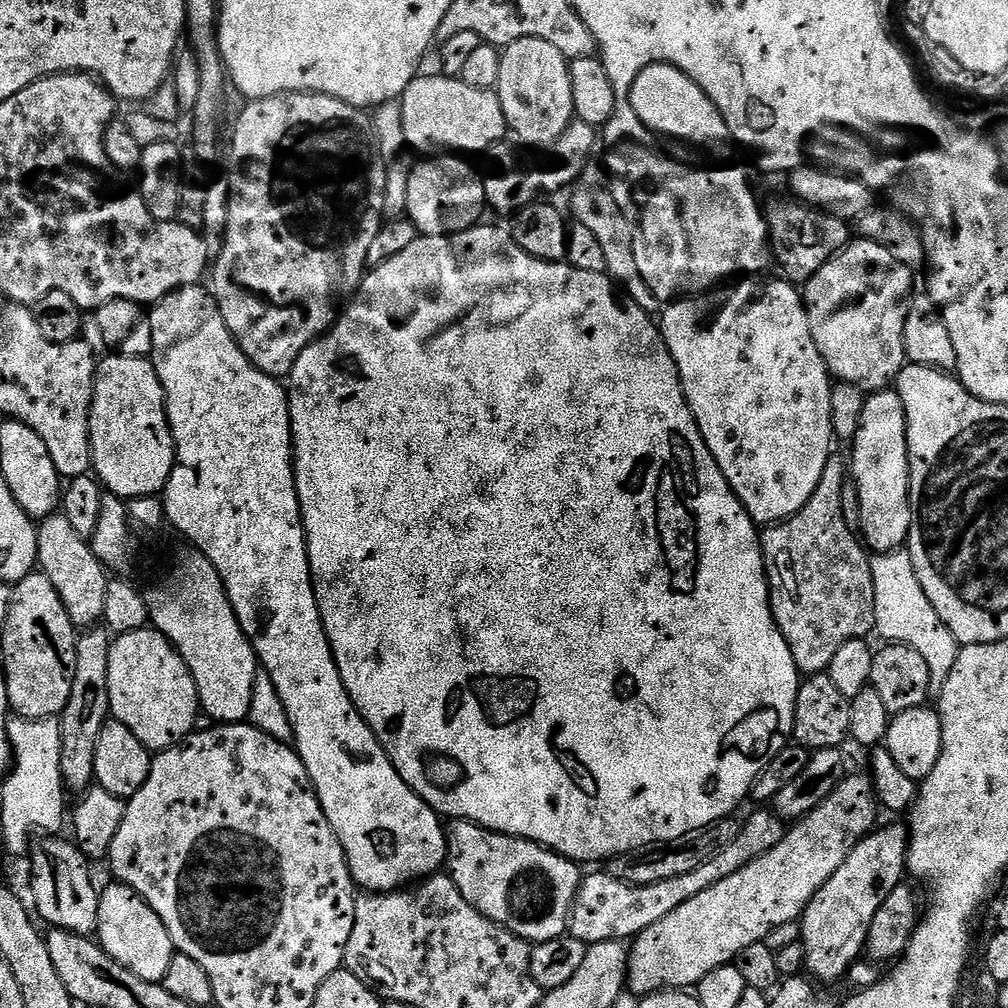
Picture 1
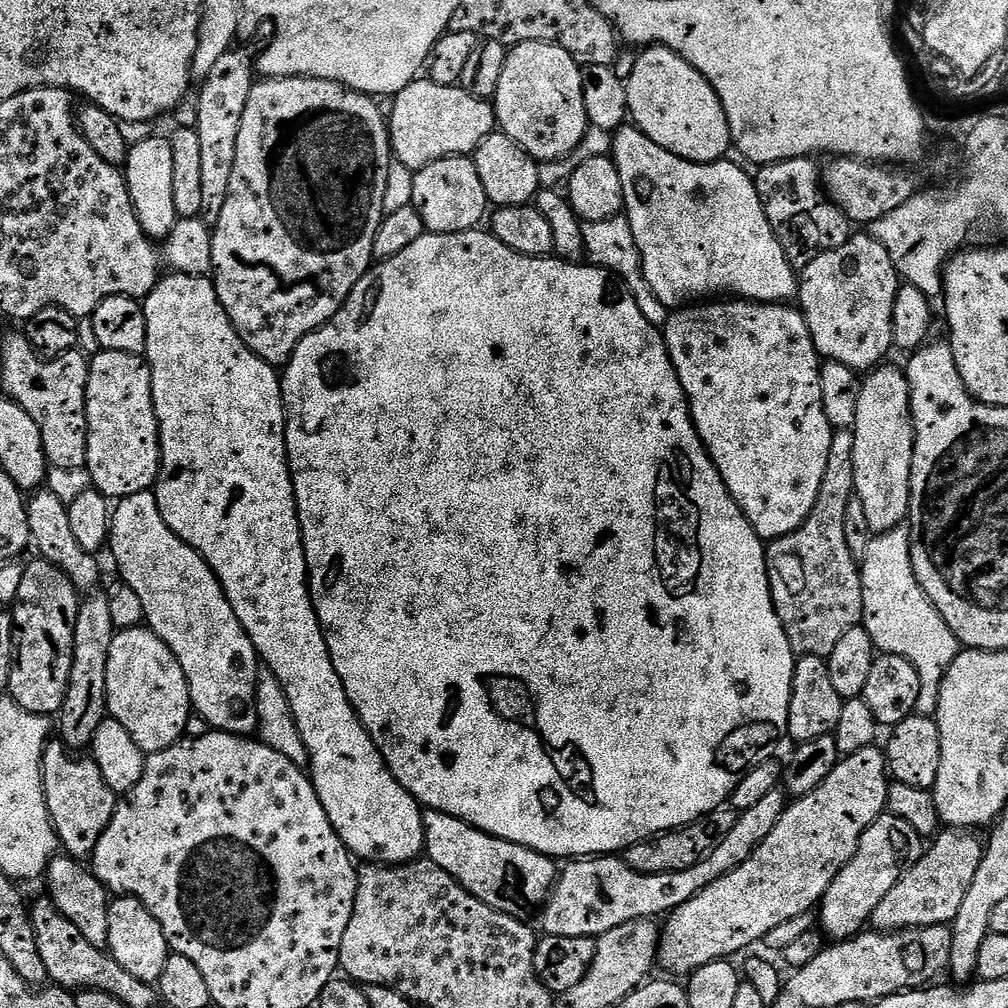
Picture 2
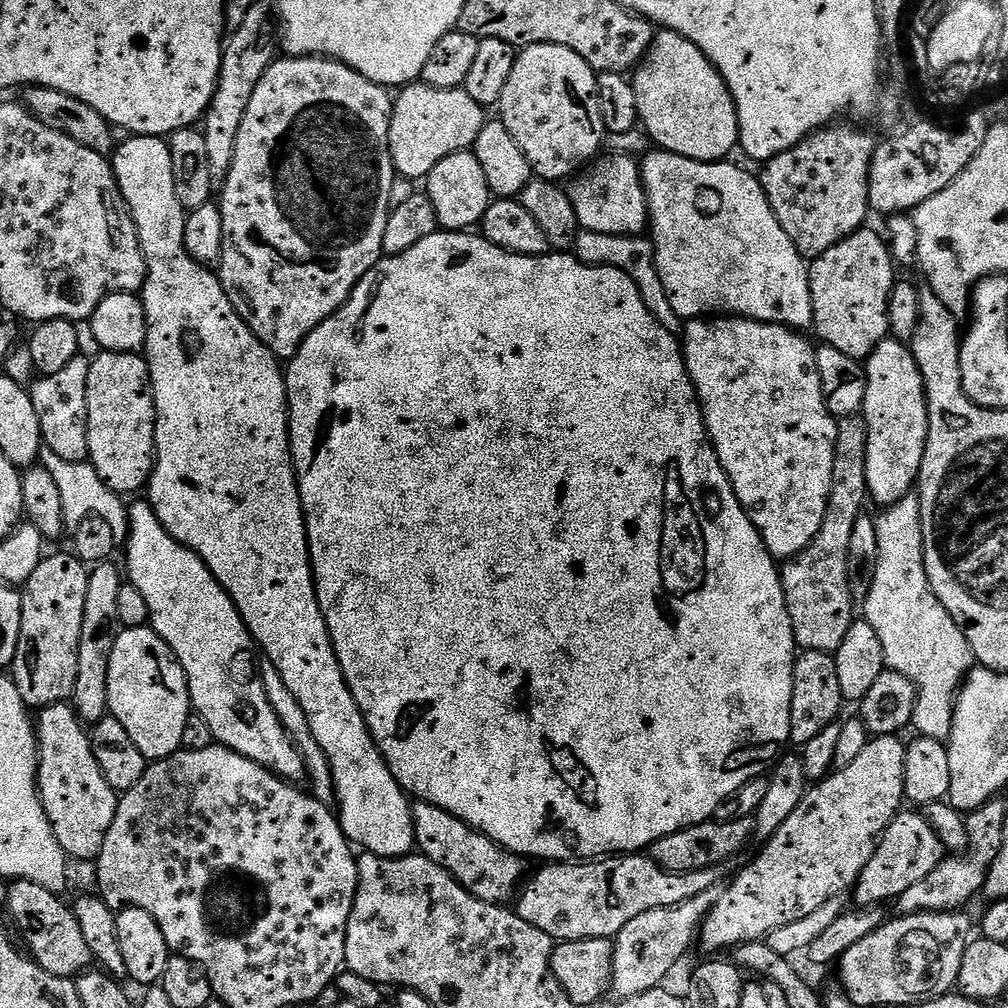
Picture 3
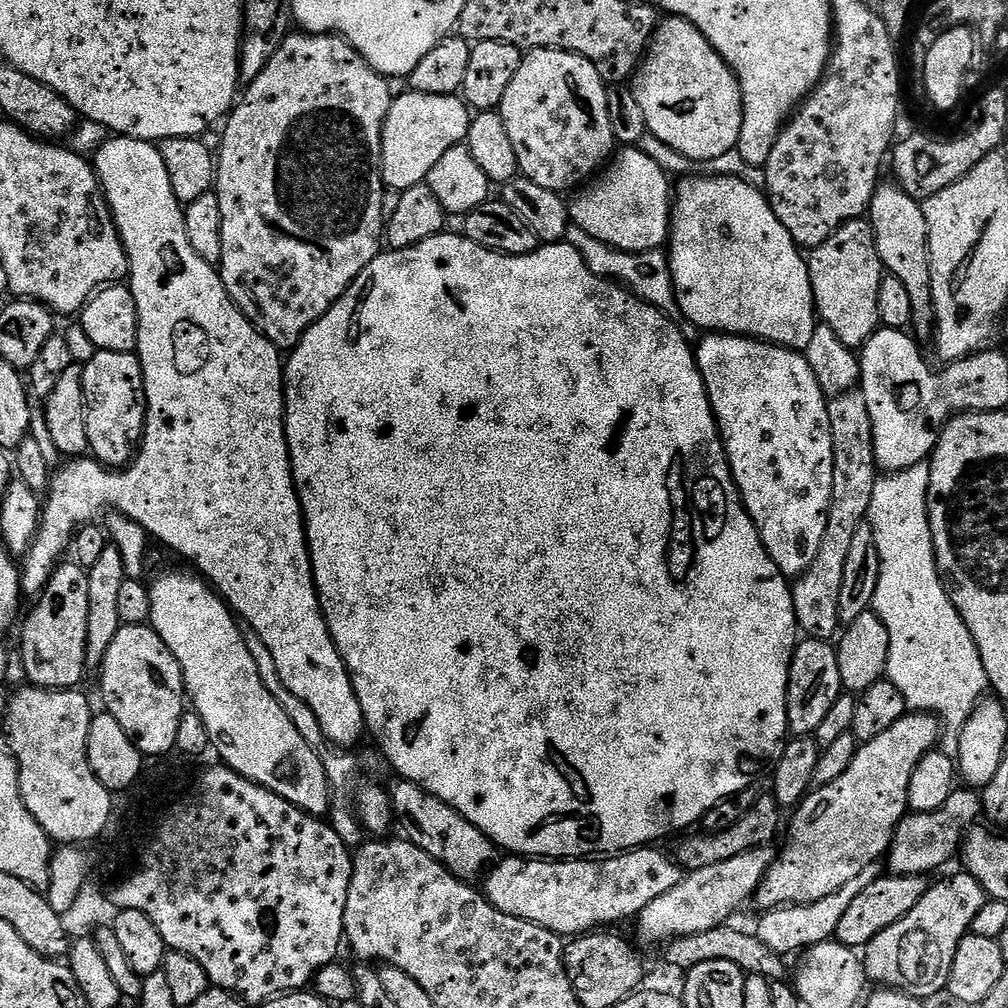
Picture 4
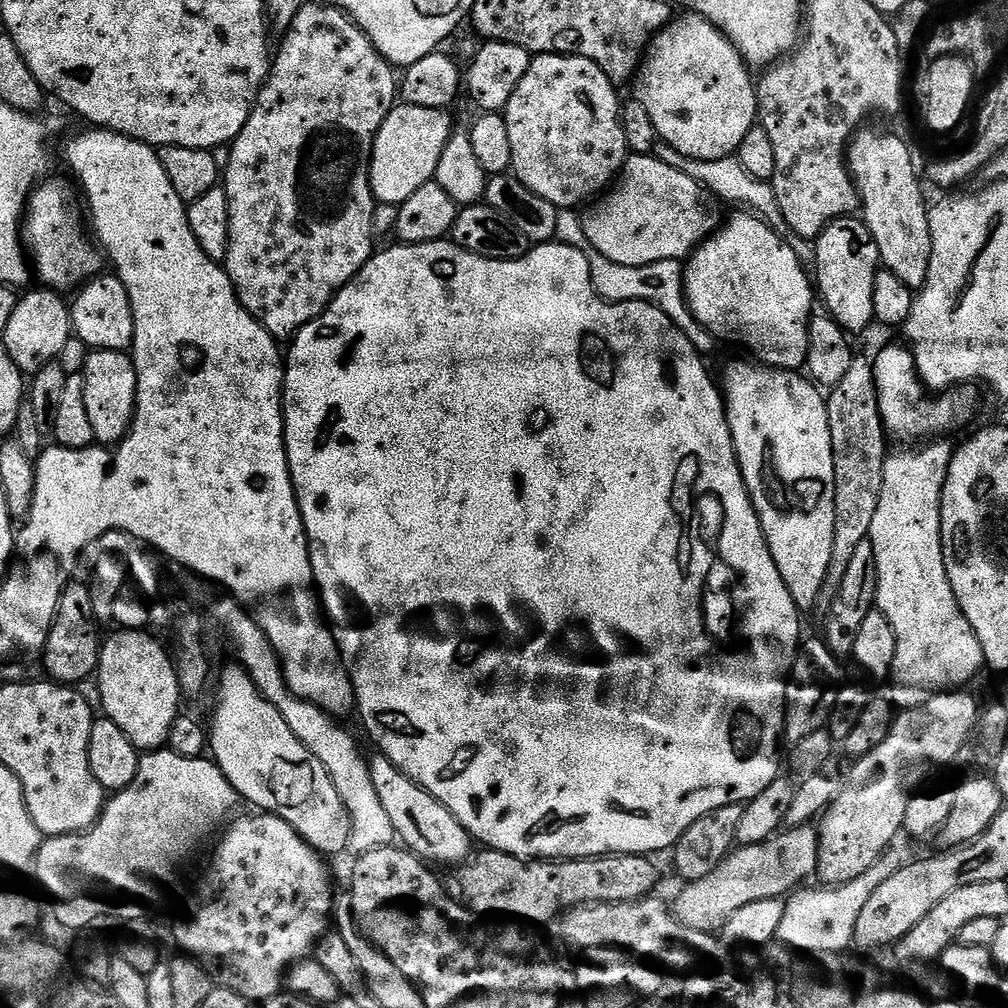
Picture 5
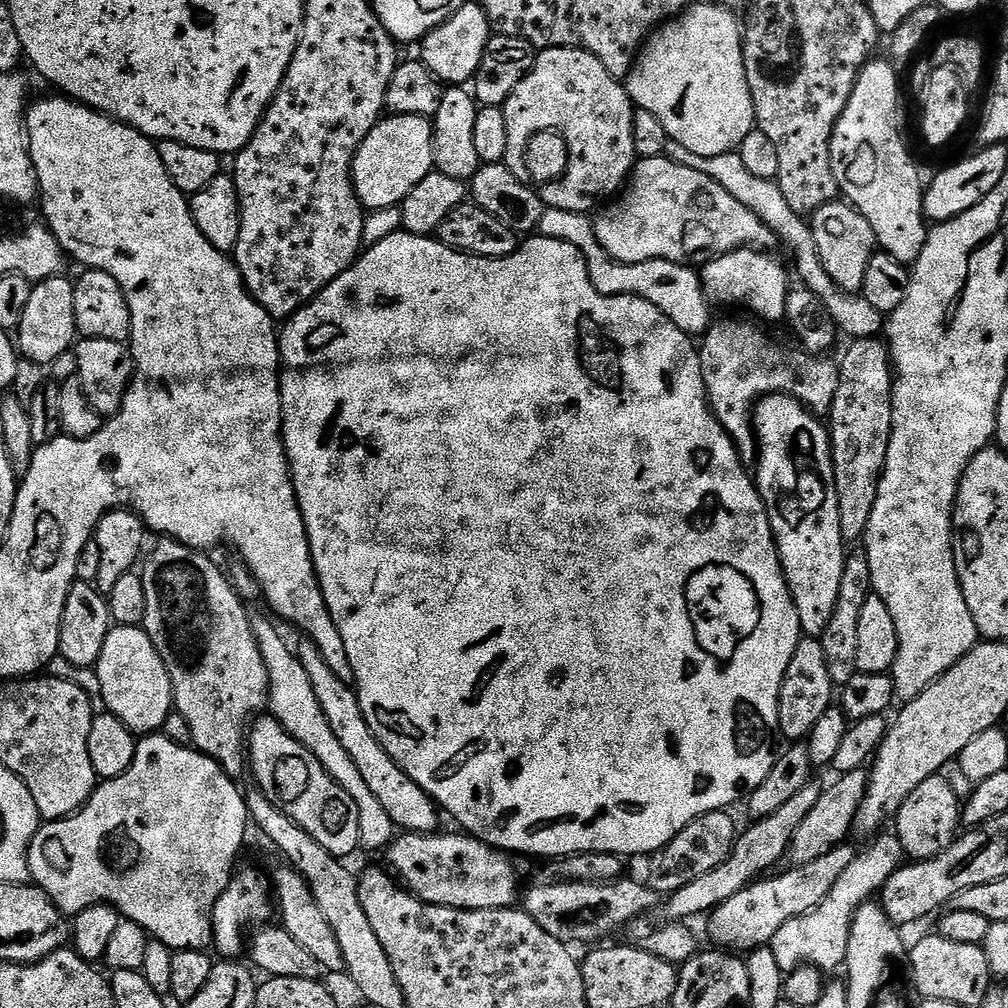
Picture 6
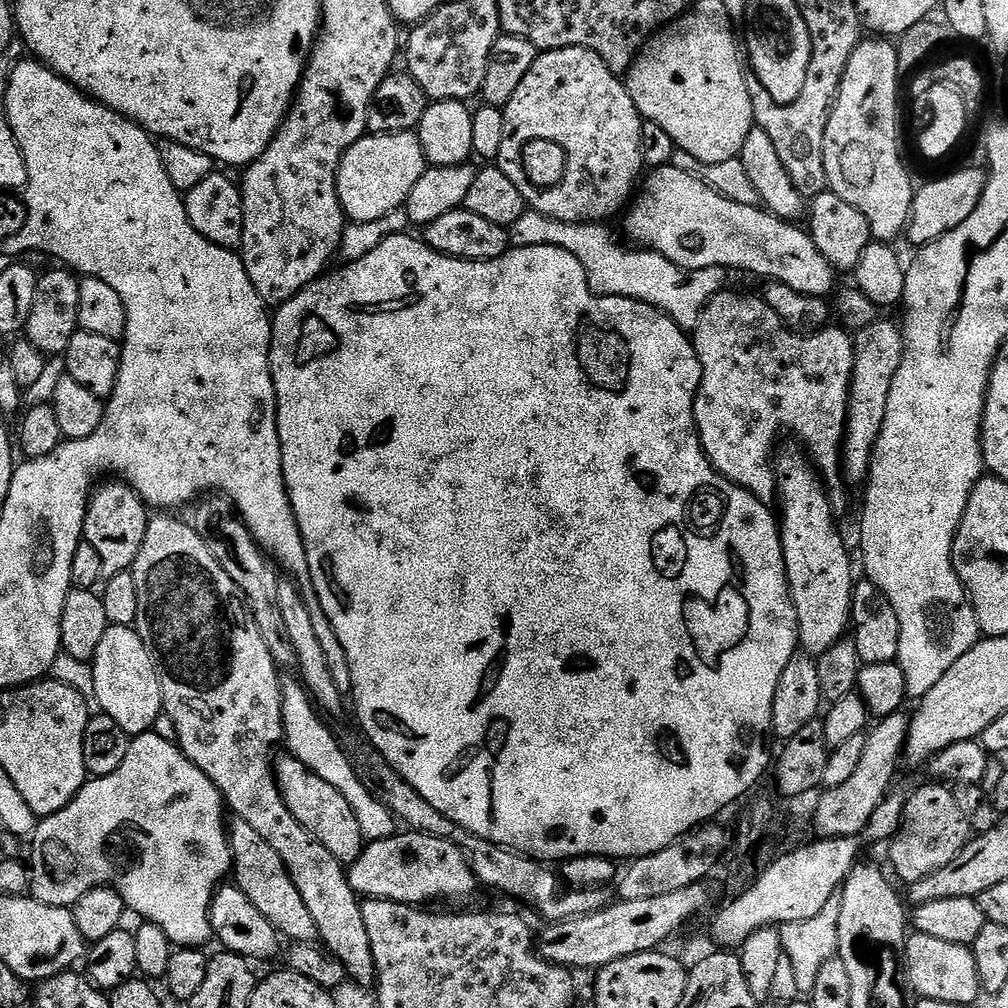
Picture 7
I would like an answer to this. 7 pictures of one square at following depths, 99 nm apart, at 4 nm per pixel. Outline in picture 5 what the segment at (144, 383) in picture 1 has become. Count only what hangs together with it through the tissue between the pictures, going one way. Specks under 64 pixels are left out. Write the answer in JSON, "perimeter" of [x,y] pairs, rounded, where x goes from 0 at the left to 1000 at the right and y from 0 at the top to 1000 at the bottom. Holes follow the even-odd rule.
{"perimeter":[[[91,347],[82,367],[85,411],[95,437],[103,442],[114,442],[123,436],[135,412],[135,363],[127,349]]]}

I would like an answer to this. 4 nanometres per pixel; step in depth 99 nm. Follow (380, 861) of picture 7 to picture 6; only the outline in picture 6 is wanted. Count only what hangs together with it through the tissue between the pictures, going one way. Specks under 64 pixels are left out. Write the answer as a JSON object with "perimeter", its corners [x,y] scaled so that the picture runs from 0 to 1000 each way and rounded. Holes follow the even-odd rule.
{"perimeter":[[[401,825],[385,838],[384,860],[400,880],[425,897],[444,901],[507,901],[513,896],[516,865],[505,846],[479,837],[471,829],[437,828]]]}

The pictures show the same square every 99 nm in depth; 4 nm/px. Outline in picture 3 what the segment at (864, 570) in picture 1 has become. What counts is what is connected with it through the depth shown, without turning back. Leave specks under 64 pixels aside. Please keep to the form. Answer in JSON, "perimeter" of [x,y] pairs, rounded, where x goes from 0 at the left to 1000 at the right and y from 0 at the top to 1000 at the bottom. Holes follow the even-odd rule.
{"perimeter":[[[852,412],[836,414],[830,420],[827,470],[817,517],[808,538],[781,557],[774,568],[788,633],[799,647],[829,648],[831,641],[835,641],[835,633],[839,633],[839,625],[843,625],[847,617],[847,596],[843,589],[839,554],[847,518],[858,507],[857,496],[862,495],[859,478],[860,441],[861,423]]]}

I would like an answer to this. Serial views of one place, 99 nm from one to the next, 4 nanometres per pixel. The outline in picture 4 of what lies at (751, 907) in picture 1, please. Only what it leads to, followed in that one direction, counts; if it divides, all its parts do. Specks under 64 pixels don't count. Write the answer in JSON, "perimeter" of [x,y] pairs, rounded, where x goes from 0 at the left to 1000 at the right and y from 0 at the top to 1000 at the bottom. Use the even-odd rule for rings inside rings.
{"perimeter":[[[898,708],[891,716],[887,716],[887,720],[883,720],[883,724],[879,724],[879,728],[871,728],[871,732],[854,737],[839,768],[835,768],[835,772],[827,772],[827,776],[813,779],[803,785],[785,807],[787,810],[786,818],[782,821],[782,838],[767,852],[750,884],[748,897],[754,903],[801,899],[827,887],[827,883],[835,883],[835,879],[851,871],[859,859],[870,856],[885,840],[885,828],[902,805],[903,768],[907,768],[907,760],[911,760],[917,749],[930,741],[934,729],[933,716],[928,710]]]}

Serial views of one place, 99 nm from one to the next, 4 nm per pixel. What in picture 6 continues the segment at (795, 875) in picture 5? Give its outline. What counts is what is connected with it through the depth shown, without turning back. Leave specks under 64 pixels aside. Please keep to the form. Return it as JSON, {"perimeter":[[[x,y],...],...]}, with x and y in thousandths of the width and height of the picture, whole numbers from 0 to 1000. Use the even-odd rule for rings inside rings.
{"perimeter":[[[852,762],[846,766],[830,769],[828,772],[830,774],[822,782],[818,781],[814,785],[808,804],[804,804],[804,808],[800,808],[796,819],[792,819],[792,823],[788,823],[786,838],[782,840],[780,848],[783,858],[807,855],[842,832],[841,824],[843,826],[846,824],[851,800],[855,800],[855,792],[861,783],[861,766],[857,762]]]}

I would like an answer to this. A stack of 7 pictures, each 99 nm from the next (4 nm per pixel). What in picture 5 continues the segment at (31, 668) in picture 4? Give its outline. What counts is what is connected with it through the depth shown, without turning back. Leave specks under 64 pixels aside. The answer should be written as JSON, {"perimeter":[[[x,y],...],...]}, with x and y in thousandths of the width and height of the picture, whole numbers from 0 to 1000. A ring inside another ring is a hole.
{"perimeter":[[[68,577],[63,583],[60,594],[60,600],[56,606],[56,612],[52,623],[48,626],[48,636],[42,648],[44,663],[49,667],[53,676],[64,681],[78,680],[78,675],[83,675],[87,670],[94,668],[99,661],[99,645],[101,642],[101,630],[99,631],[100,620],[93,609],[93,597],[91,596],[91,584],[83,577]]]}

